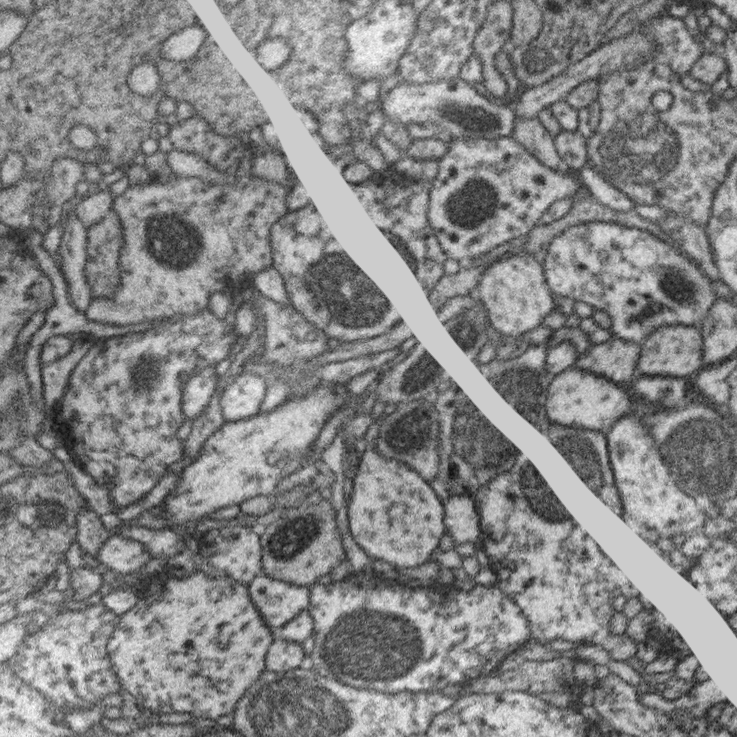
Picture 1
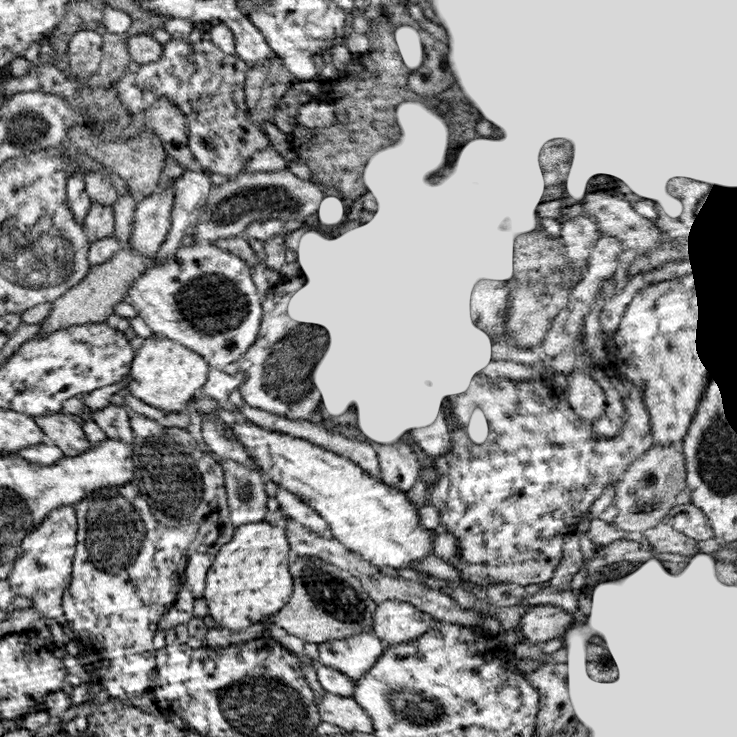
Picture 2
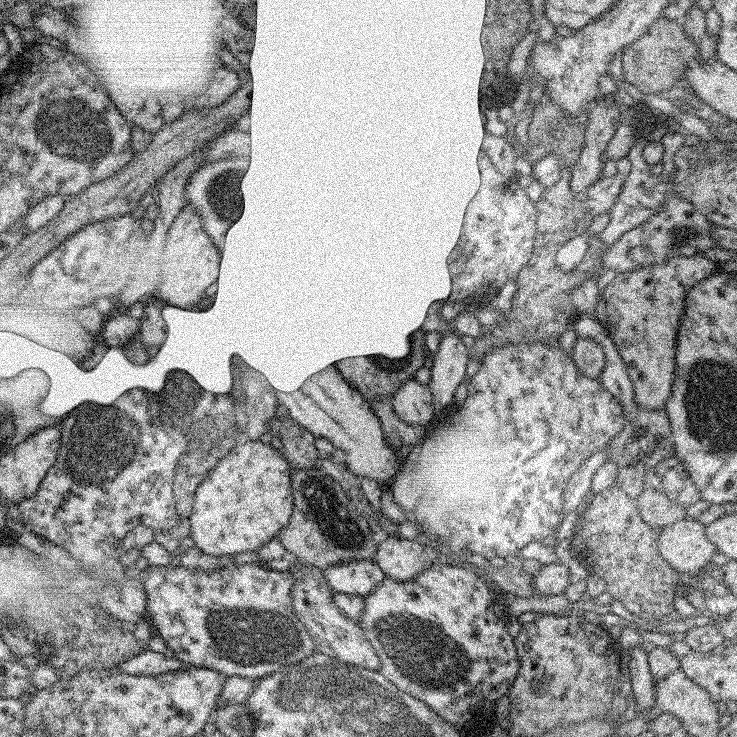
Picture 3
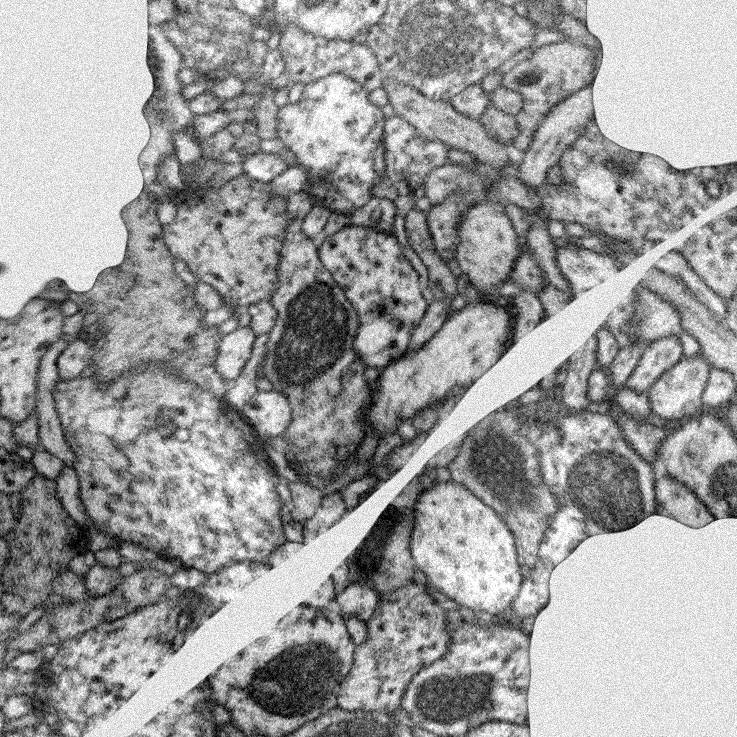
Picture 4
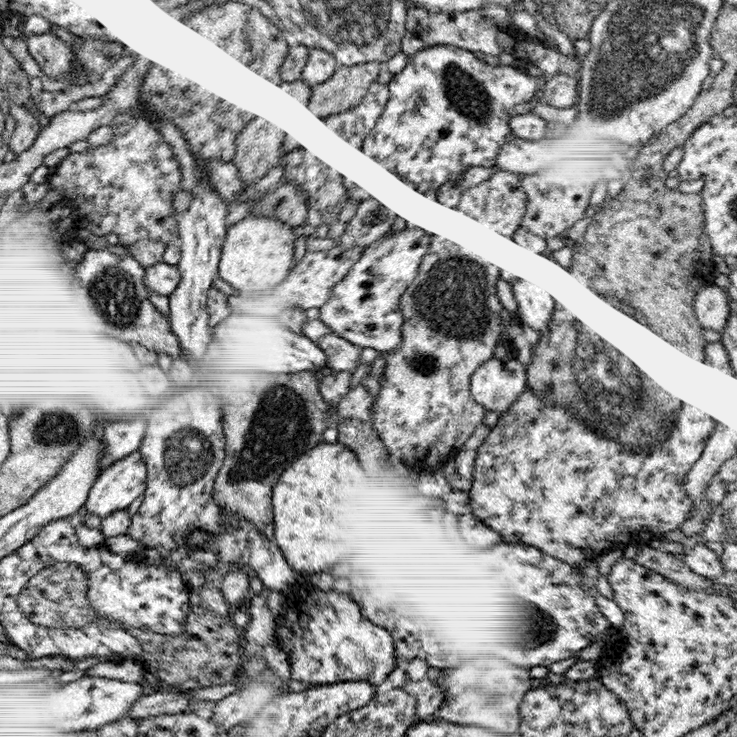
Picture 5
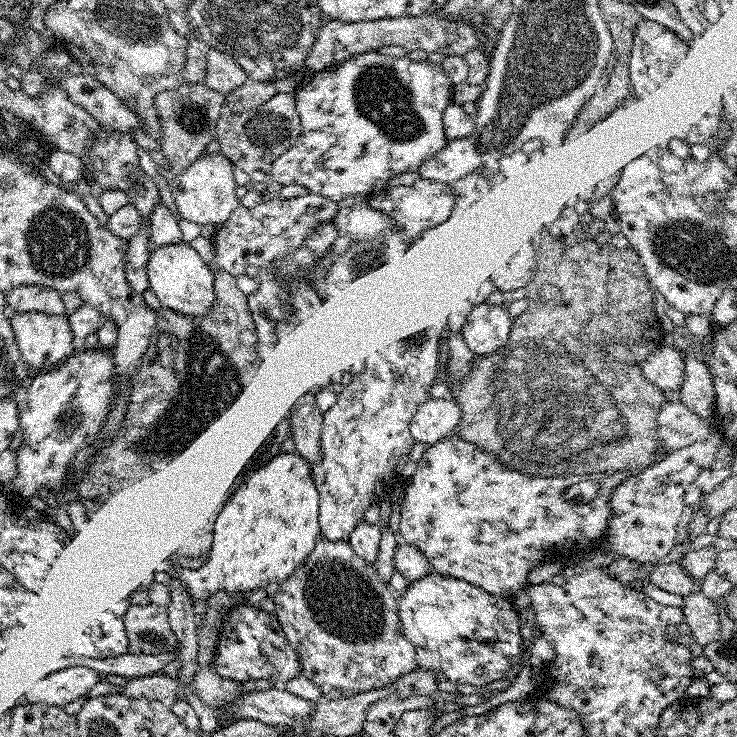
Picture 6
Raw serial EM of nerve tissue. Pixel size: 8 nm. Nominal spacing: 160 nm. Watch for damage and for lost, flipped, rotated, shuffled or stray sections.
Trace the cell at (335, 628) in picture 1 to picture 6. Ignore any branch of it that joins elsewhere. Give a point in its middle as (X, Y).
(253, 645)

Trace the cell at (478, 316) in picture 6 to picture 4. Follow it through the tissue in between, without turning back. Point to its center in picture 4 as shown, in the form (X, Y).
(234, 349)

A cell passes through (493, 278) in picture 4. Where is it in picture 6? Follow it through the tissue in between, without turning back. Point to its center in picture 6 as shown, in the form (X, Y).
(204, 193)

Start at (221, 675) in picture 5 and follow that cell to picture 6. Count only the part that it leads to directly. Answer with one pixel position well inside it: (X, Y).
(147, 629)

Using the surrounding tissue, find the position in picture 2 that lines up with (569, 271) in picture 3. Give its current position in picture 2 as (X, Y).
(556, 296)

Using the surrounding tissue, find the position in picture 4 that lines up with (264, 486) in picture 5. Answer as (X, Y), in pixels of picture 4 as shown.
(524, 531)

